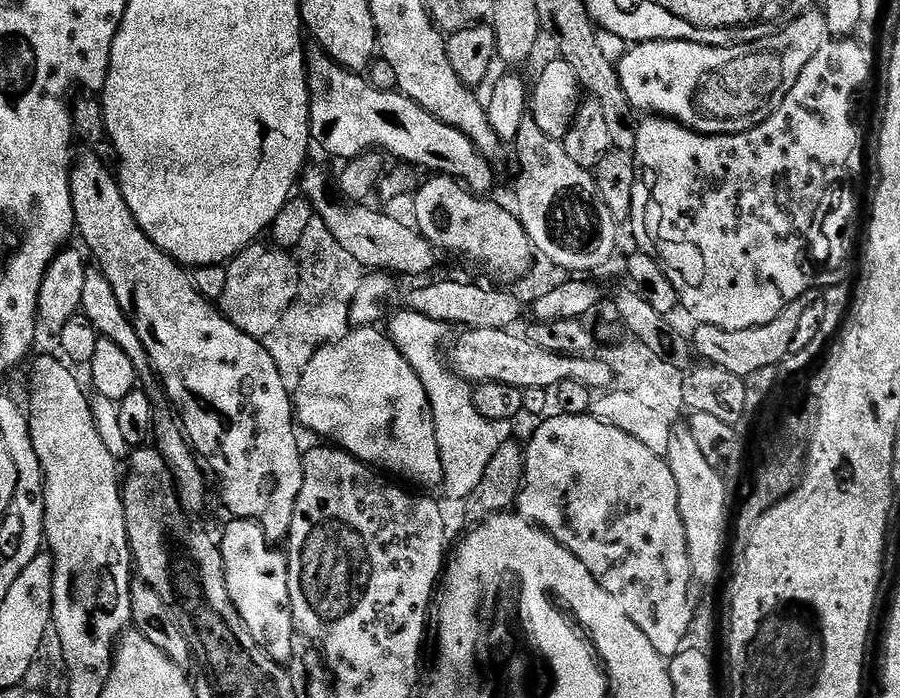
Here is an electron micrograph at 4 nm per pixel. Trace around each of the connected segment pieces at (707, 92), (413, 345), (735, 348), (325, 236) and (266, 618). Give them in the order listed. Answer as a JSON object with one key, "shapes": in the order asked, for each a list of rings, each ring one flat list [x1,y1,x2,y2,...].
{"shapes":[[[805,11,792,24,749,44,729,44,727,48,695,44,689,40,646,40,636,42,620,59,618,71,626,98,640,114,655,114,665,120,677,120,684,128,704,136,733,136,757,128,794,90,798,74,806,70,806,62,828,43,830,33,823,11]],[[403,311,393,318,392,325,386,328,386,332,402,358,410,362,414,374,418,374,432,407,434,434,438,438,438,450,444,471,442,491,450,499,464,502,478,486,478,482,482,482,482,474,486,474,490,458,494,458,500,447,513,439,514,424,510,420,491,420,478,414,472,397,473,385,450,367,445,349,444,352,440,349,444,344,445,324,426,314]],[[814,286,806,294,800,295,794,302,788,304,786,310,773,320,764,323,760,327,752,327,750,330,726,331,721,327,697,325,692,337,693,349,703,357,702,360,709,364,718,365,720,369,729,370,732,374,748,377,760,369,777,367,777,363,783,363,795,347,794,340,800,330,800,326,808,312,823,303,823,291]],[[324,224,318,228,320,235,320,262,316,268,314,276,302,278,299,282,299,297,291,303,290,309,286,310,281,322,273,333,269,333,263,338,263,346,270,358,274,359,274,364,282,376,283,386,289,394,295,393,301,384,301,376,305,372,305,366,310,362,313,354,324,344,329,344,334,340,341,340,350,330,351,312,354,295,358,292,358,287,364,280,366,269,359,261,351,257,342,246,338,246,337,240]],[[232,518,227,522,229,524,225,526,224,533,218,536,218,545,225,562,226,586,230,598,254,642,265,648,278,663,287,665,292,656,292,643,298,640,298,629,292,621,290,606,287,555,272,549,275,547,254,521]]]}

